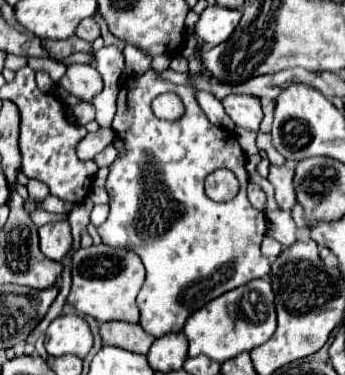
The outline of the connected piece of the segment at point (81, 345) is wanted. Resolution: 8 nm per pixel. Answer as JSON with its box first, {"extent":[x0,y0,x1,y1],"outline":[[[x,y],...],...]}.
{"extent":[44,315,92,359],"outline":[[[60,315],[46,329],[44,347],[52,357],[70,353],[84,359],[92,349],[90,327],[78,315]]]}

